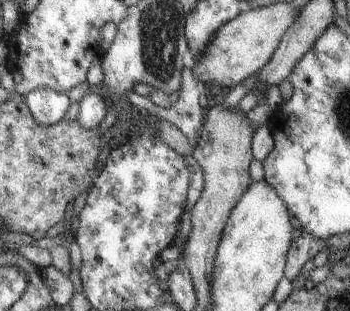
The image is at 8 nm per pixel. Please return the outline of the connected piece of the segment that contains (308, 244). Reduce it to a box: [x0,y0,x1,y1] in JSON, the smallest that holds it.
[286,233,330,281]

